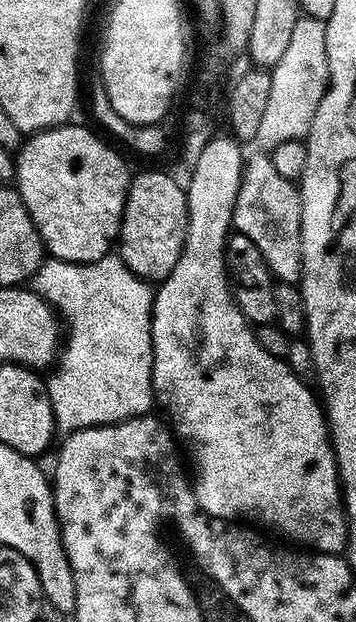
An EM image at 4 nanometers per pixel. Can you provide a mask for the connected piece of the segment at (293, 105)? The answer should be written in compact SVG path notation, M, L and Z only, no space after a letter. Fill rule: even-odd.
M307 16L298 19L282 60L278 60L278 64L271 67L270 73L270 96L267 97L266 112L259 122L254 141L264 152L278 148L278 144L282 144L287 138L304 140L308 137L312 121L318 112L318 104L322 104L322 96L328 90L326 23Z

